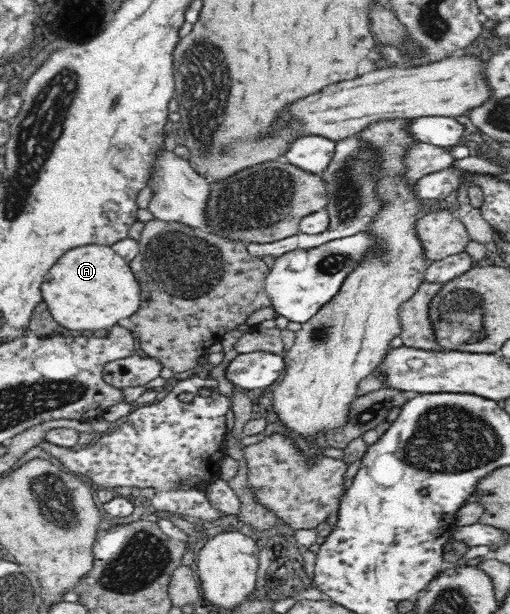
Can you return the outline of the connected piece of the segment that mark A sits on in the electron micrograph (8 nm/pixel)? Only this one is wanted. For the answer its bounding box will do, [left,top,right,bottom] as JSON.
[40,245,141,331]

